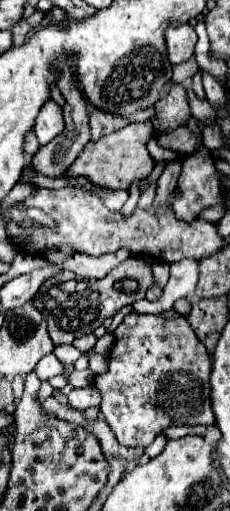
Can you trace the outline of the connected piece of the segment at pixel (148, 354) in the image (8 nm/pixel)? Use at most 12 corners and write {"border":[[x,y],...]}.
{"border":[[130,313],[94,385],[124,447],[214,425],[184,317]]}

